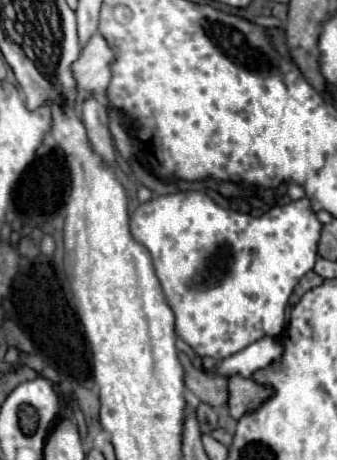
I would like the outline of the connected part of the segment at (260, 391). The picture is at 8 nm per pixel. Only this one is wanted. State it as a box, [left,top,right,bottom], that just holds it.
[227,374,271,420]

